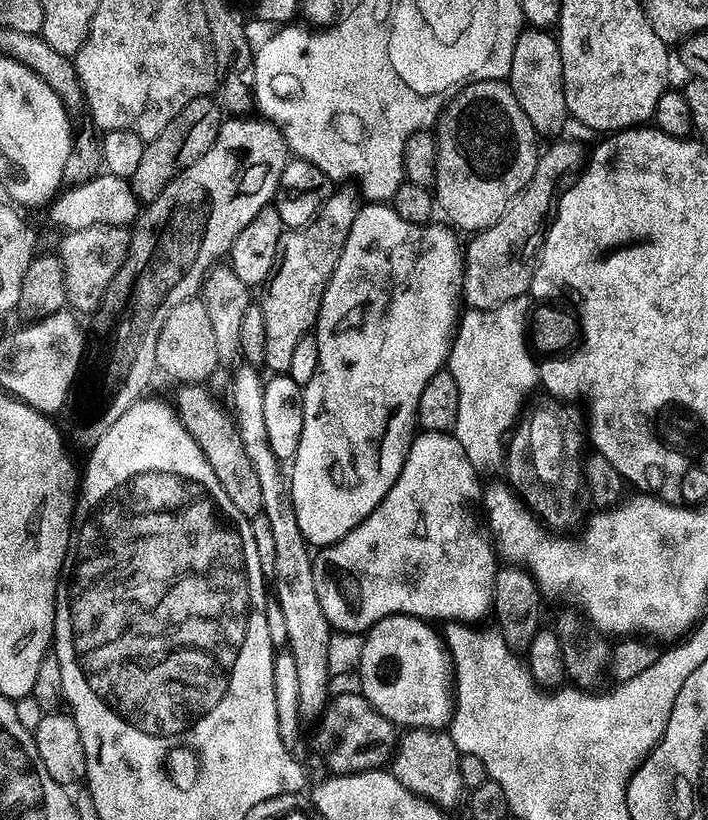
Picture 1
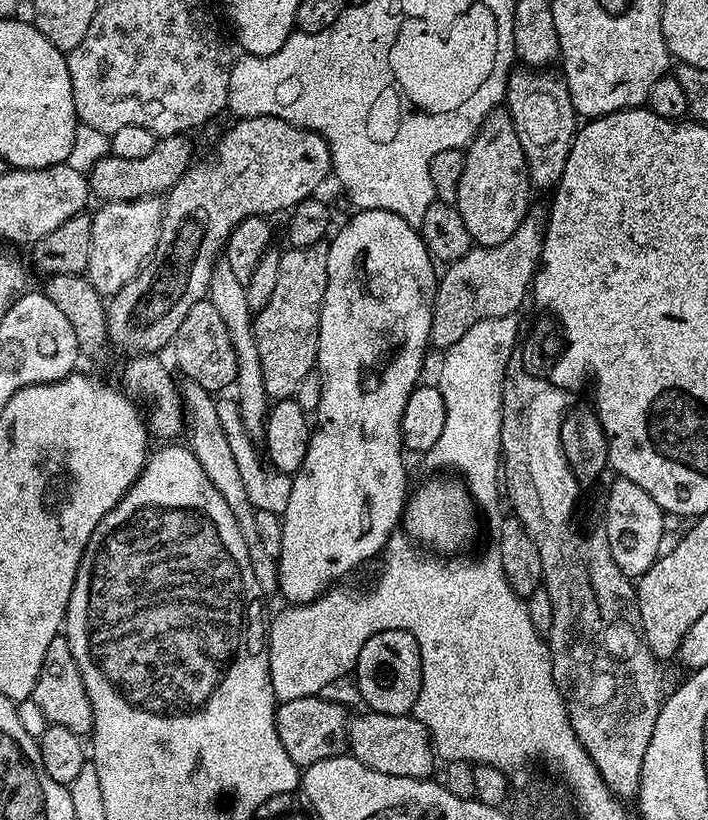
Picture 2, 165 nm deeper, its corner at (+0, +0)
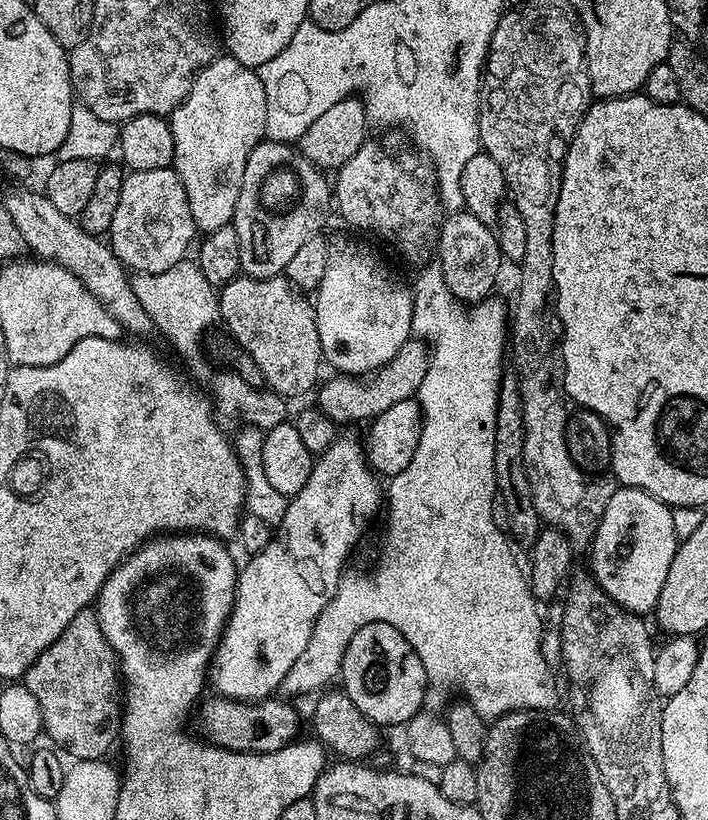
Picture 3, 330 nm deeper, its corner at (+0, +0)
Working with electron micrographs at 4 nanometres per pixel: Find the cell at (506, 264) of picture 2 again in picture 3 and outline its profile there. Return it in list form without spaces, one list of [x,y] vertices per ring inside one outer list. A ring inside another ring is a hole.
[[[410,338],[402,346],[402,350],[398,350],[398,354],[394,354],[394,358],[390,362],[386,362],[371,375],[332,374],[328,381],[324,380],[318,388],[318,393],[320,392],[318,407],[337,426],[352,424],[355,420],[371,421],[378,414],[382,414],[382,410],[390,410],[390,406],[395,406],[397,402],[403,400],[411,400],[419,393],[428,373],[429,359],[429,345],[419,338]]]

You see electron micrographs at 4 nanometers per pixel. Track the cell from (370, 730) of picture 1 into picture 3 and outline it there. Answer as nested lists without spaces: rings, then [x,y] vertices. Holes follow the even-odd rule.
[[[227,698],[215,699],[205,699],[198,708],[200,724],[204,727],[202,736],[209,744],[231,752],[280,754],[285,751],[283,748],[296,736],[296,712],[288,705],[291,703],[287,699],[269,698],[255,702]]]

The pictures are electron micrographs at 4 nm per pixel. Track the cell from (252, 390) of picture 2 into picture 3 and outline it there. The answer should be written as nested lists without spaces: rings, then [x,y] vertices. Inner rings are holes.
[[[221,54],[216,59],[211,60],[205,68],[201,68],[192,80],[190,90],[186,94],[186,98],[172,111],[170,117],[172,133],[174,134],[174,158],[172,159],[172,167],[176,169],[178,178],[182,178],[182,186],[186,190],[186,198],[190,202],[190,210],[192,217],[196,223],[197,229],[201,233],[207,234],[218,230],[222,226],[226,226],[232,222],[232,215],[238,206],[238,194],[242,190],[242,174],[246,174],[246,160],[250,158],[250,154],[254,150],[254,146],[265,139],[264,127],[266,126],[266,90],[264,83],[260,80],[260,73],[257,69],[242,66],[242,62],[238,62],[233,56]]]

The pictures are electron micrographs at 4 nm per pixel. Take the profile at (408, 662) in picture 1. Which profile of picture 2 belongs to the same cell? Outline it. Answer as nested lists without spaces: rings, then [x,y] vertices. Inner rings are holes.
[[[386,630],[374,634],[362,646],[354,665],[354,677],[360,687],[360,696],[373,712],[407,716],[415,709],[420,699],[420,647],[409,632]]]

